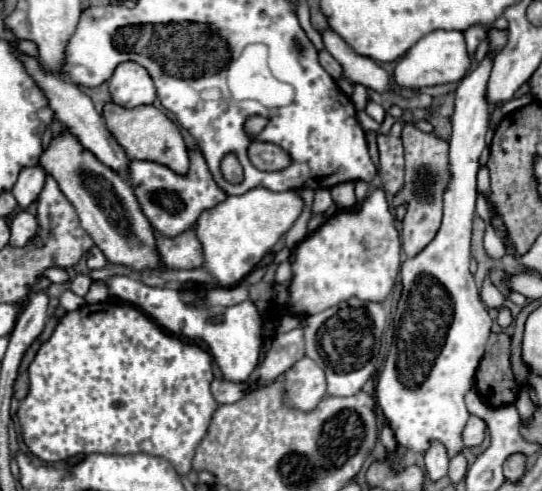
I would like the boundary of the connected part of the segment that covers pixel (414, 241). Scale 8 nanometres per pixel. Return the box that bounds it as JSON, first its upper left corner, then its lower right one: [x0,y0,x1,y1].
[392,124,450,258]

